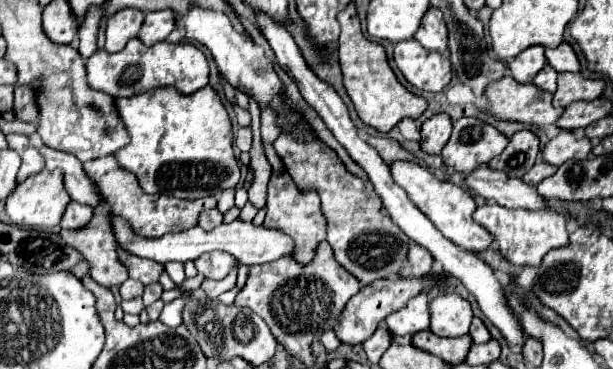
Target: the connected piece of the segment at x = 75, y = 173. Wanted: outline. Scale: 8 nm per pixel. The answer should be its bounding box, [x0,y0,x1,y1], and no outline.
[39,145,101,211]

